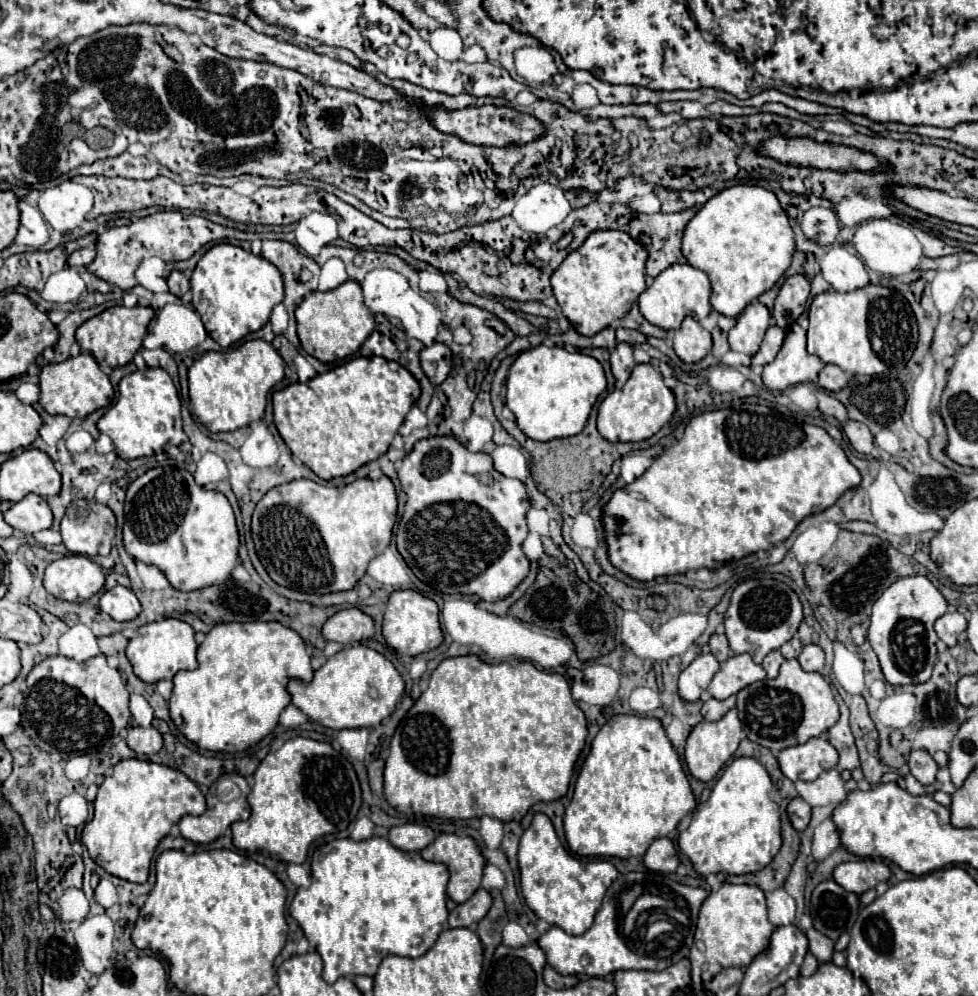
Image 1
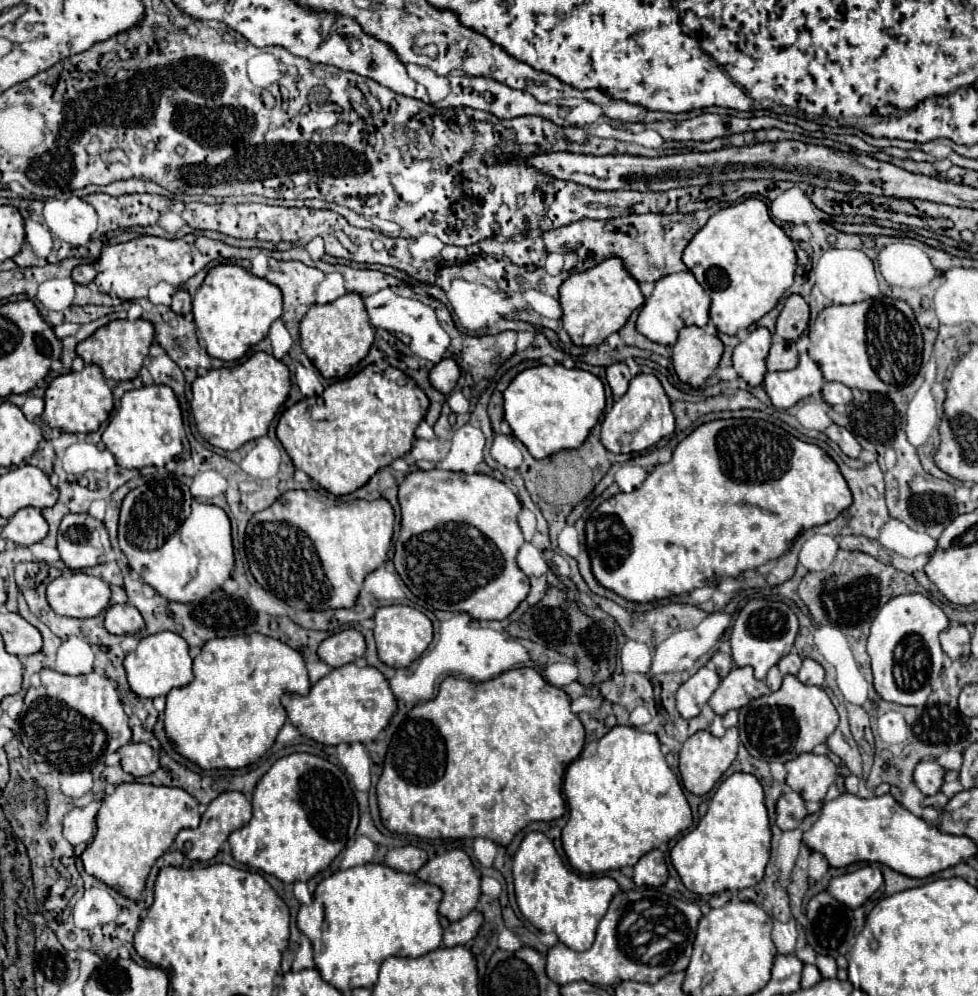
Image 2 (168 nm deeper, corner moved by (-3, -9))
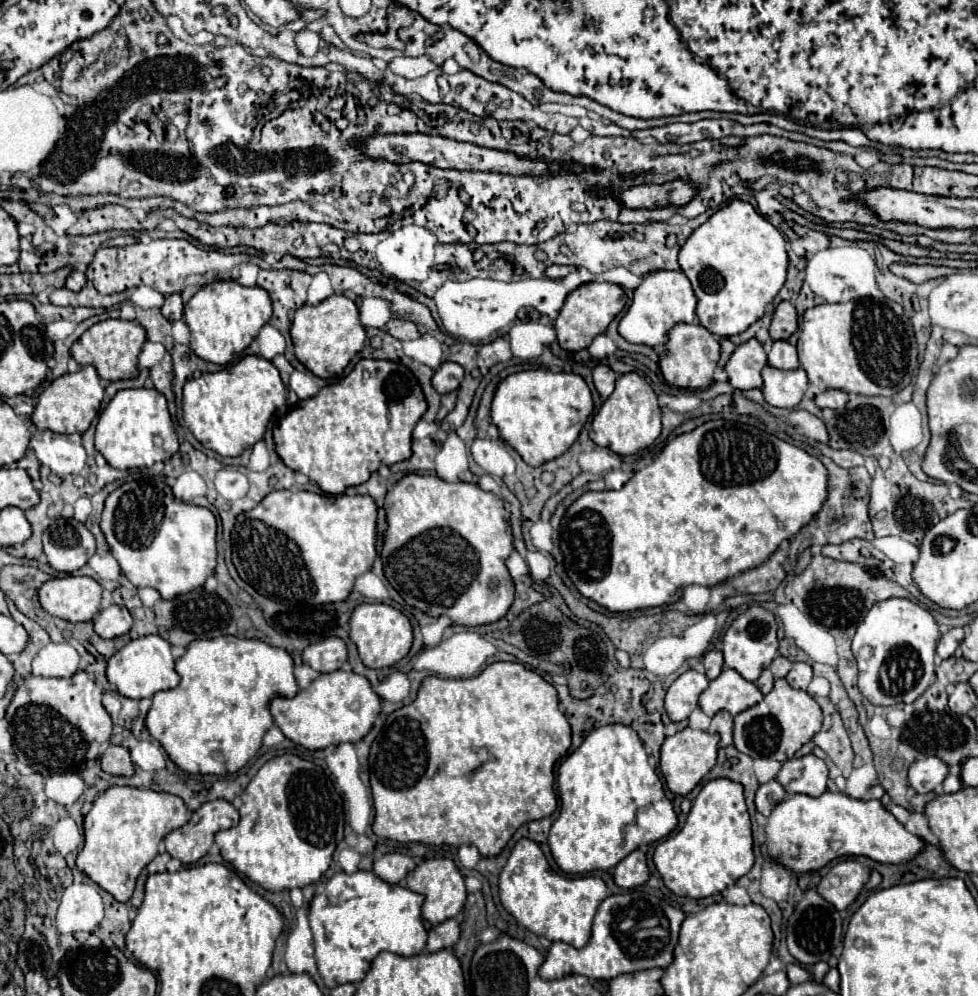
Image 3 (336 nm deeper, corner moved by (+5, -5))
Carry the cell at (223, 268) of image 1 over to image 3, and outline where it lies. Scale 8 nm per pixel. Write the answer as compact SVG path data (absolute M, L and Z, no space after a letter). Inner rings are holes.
M217 280L205 284L187 304L185 304L185 322L191 330L191 350L213 364L233 362L259 334L261 326L271 318L271 300L267 292L259 286L245 288L237 282Z

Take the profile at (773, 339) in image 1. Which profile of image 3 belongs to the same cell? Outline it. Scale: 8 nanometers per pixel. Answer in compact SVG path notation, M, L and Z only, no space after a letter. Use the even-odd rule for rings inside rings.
M785 340L773 342L769 350L769 366L779 368L779 370L795 370L799 368L797 360L797 348Z

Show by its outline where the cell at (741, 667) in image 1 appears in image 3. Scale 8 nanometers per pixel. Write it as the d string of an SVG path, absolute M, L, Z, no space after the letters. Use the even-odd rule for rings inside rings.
M725 668L699 696L699 708L707 716L715 716L719 710L727 710L731 716L737 716L761 700L763 694L753 682L745 680L739 672Z

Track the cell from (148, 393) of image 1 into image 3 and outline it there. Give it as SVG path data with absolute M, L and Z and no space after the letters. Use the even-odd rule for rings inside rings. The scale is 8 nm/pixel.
M155 388L119 390L99 414L95 448L113 468L119 470L145 468L145 466L149 468L155 462L169 460L179 450L179 442L163 394L159 394Z

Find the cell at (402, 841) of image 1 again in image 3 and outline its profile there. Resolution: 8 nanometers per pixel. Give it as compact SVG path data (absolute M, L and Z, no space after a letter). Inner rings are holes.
M385 854L373 864L373 872L391 884L399 884L413 868L415 868L415 860L403 854Z

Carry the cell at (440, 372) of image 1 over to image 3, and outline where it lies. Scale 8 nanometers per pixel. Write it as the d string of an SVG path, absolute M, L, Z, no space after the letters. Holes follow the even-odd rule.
M443 362L441 368L433 374L433 388L439 394L447 394L459 388L463 380L463 368L455 362Z

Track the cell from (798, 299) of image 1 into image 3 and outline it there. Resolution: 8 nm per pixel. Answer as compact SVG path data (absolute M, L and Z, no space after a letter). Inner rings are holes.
M779 302L775 308L775 316L771 320L769 334L773 340L789 340L791 334L797 330L797 312L791 302Z

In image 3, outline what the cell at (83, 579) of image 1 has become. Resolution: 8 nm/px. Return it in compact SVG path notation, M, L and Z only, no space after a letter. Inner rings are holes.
M63 576L41 586L39 602L45 612L65 622L89 622L101 610L101 592L89 576Z

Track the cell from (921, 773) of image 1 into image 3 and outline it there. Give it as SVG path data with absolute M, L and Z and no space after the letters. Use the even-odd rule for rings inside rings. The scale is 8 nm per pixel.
M929 756L925 760L917 760L909 768L909 786L917 794L927 794L933 792L949 774L947 764L941 758Z

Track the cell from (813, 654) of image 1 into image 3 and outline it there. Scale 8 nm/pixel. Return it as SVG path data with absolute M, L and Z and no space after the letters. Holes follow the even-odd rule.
M795 662L795 664L793 664L793 668L791 668L791 672L787 674L787 678L785 678L785 680L787 680L793 688L807 690L807 686L809 686L811 678L813 678L813 670L811 670L811 666L809 666L809 664L805 664L805 662Z

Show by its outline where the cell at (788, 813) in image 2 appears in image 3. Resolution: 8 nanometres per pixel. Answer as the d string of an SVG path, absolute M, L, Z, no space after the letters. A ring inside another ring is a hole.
M769 780L769 782L761 784L759 790L755 792L755 806L763 816L767 816L767 814L771 814L775 804L779 804L785 798L785 794L787 792L783 790L783 786L777 780Z

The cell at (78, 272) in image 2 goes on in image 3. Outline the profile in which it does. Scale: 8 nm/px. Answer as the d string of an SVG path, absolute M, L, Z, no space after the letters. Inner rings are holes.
M73 272L73 274L67 278L65 288L67 288L67 290L73 290L73 292L79 292L79 290L85 286L85 282L87 282L87 278L85 278L83 272Z

